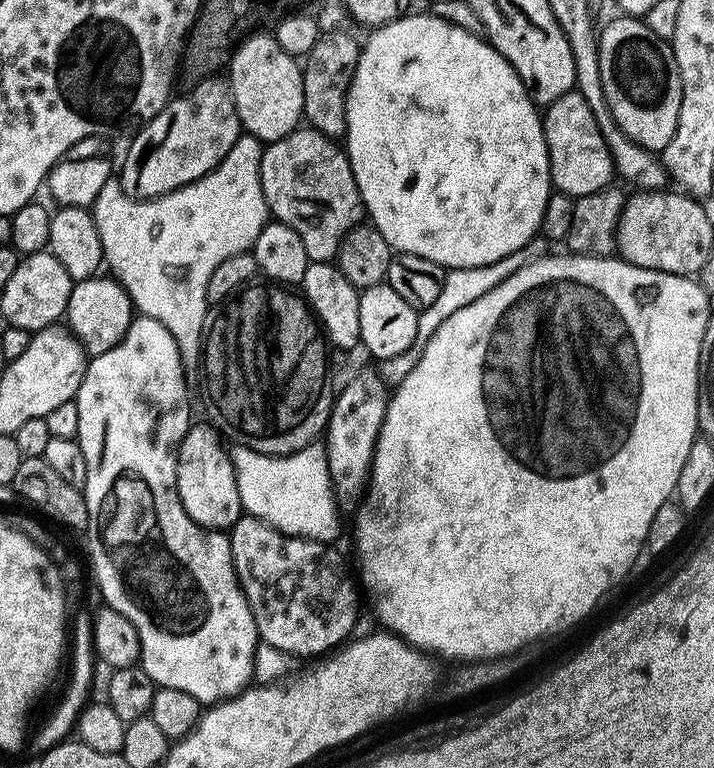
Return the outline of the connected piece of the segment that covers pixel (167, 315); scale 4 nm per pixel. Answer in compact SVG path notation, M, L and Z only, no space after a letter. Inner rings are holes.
M242 134L217 168L184 188L168 192L165 196L137 198L127 196L119 183L109 178L102 186L95 204L91 205L90 211L96 218L107 267L112 267L111 275L127 289L137 313L147 319L157 320L166 326L166 330L170 330L185 365L199 365L202 360L206 321L210 316L210 274L214 274L214 270L222 266L226 258L249 251L258 234L262 234L265 224L269 223L270 209L262 194L260 181L260 163L264 150L265 145L255 136Z

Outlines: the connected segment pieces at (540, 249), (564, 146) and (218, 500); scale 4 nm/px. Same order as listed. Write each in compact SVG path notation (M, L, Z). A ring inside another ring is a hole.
M540 236L533 237L533 240L526 246L516 250L514 254L504 256L496 263L487 264L484 267L472 268L456 268L451 269L444 277L442 292L438 296L438 300L431 304L426 309L421 309L417 315L418 330L416 331L416 340L413 344L414 348L408 349L403 352L408 356L408 364L404 364L404 372L384 372L384 368L388 368L388 364L396 364L396 356L392 359L384 359L377 363L376 374L380 379L389 387L397 387L401 381L404 380L406 374L413 369L420 357L420 349L423 349L426 341L433 336L441 322L445 321L450 314L454 314L462 306L469 305L470 302L476 301L482 294L488 293L490 289L504 281L510 274L516 273L522 266L528 264L530 261L539 260L546 253L548 248L547 241Z
M577 90L567 92L553 104L547 105L542 112L542 123L544 125L544 141L548 147L548 164L552 167L552 182L561 193L575 198L600 192L613 183L613 158L603 134L600 133L598 122L595 121L595 116L582 93Z
M193 423L184 435L176 461L176 493L186 514L209 530L228 530L240 521L242 509L229 449L224 449L220 436L208 424Z

